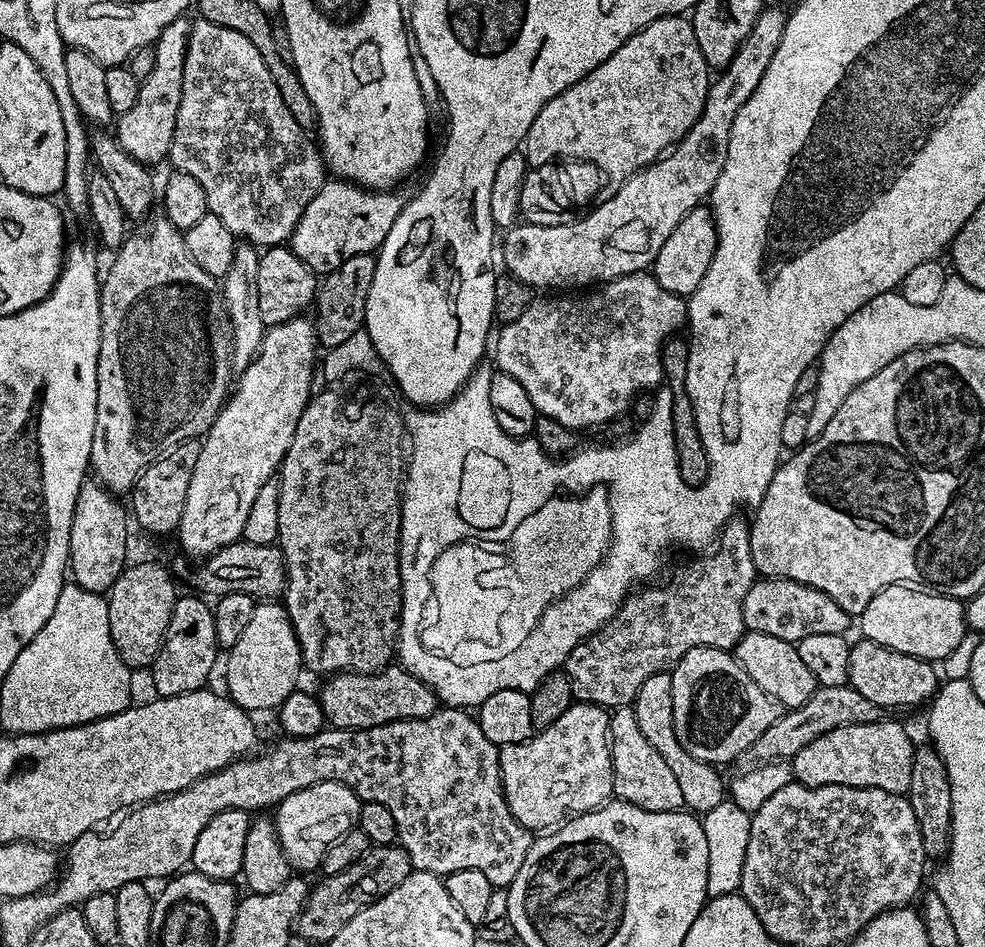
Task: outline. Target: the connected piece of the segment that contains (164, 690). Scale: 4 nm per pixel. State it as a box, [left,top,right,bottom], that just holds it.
[150,595,218,697]

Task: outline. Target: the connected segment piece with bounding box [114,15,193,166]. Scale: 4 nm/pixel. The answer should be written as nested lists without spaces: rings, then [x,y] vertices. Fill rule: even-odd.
[[[187,15],[178,17],[155,42],[152,52],[152,65],[148,73],[143,73],[138,99],[135,100],[131,110],[119,113],[115,121],[114,135],[117,142],[139,164],[153,166],[159,160],[168,160],[168,151],[174,138],[174,126],[178,122],[178,106],[182,106],[182,74],[184,73],[184,59],[188,35],[193,26],[193,21]]]

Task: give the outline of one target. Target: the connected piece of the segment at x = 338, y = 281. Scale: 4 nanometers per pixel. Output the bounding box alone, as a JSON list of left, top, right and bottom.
[314,254,375,350]

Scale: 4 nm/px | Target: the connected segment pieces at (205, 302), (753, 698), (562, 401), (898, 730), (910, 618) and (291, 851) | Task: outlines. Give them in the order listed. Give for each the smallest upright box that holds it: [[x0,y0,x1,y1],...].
[[90,214,234,494],[672,648,778,764],[494,270,686,430],[790,718,914,794],[858,584,966,662],[274,780,361,874]]

